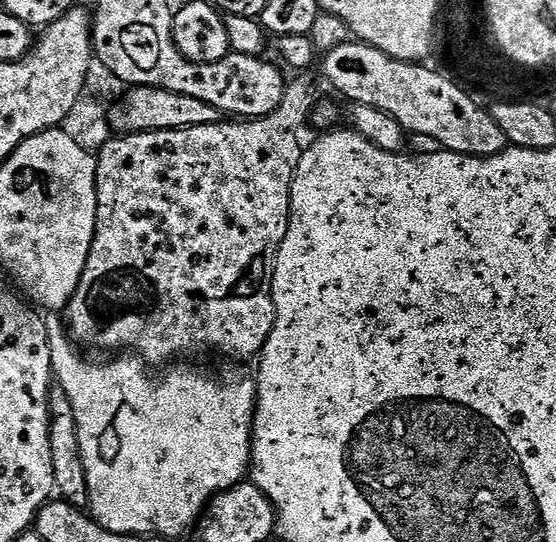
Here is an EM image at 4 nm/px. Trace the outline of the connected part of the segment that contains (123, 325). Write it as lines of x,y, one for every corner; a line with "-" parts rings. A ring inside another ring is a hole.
296,85
296,89
286,89
284,96
292,101
292,109
288,109
288,117
276,117
276,121
262,117
253,121
240,119
232,123
236,125
217,123
189,129
155,129
152,133
116,135
101,147
96,157
96,234
82,271
82,279
66,310
66,329
77,346
120,349
116,351
144,349
143,360
152,367
167,366
177,359
187,358
184,357
187,353
204,353
207,349
217,349
228,357
255,358
264,348
276,322
272,298
276,251
288,230
288,217
292,213
292,180
302,152
301,138
297,134
285,132
288,125
284,125
284,121
300,121
300,113
308,109
308,101
304,101
304,97
308,97
308,89
304,89
304,85

